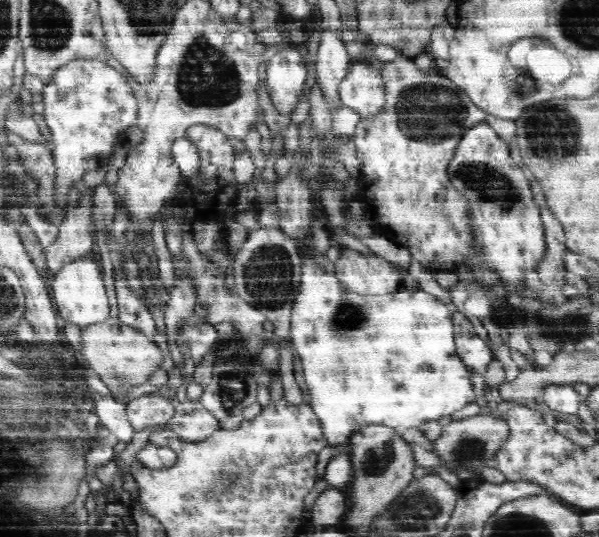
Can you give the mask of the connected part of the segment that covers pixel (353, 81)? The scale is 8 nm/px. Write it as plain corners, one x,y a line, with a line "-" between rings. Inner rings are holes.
355,60
339,91
342,105
357,111
362,118
373,118
384,108
384,81
374,62

